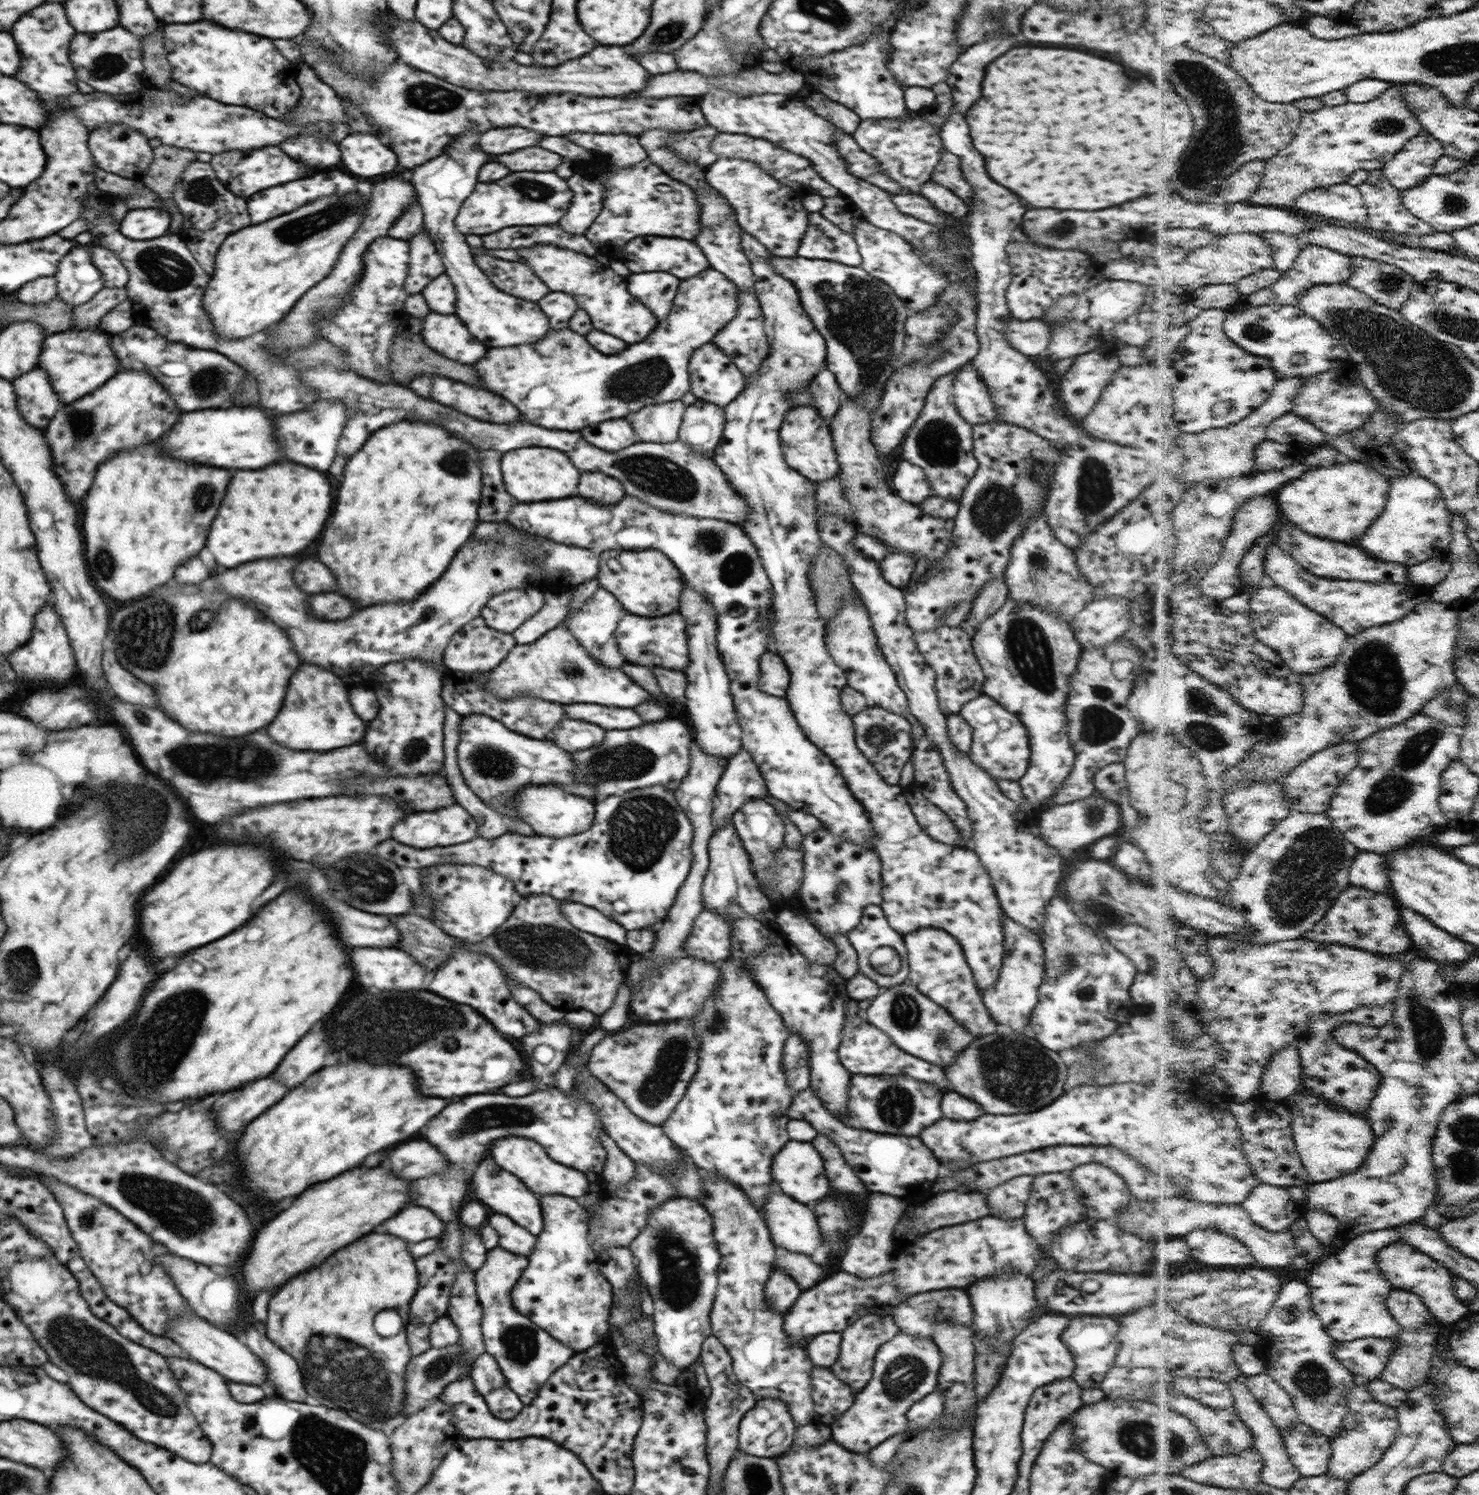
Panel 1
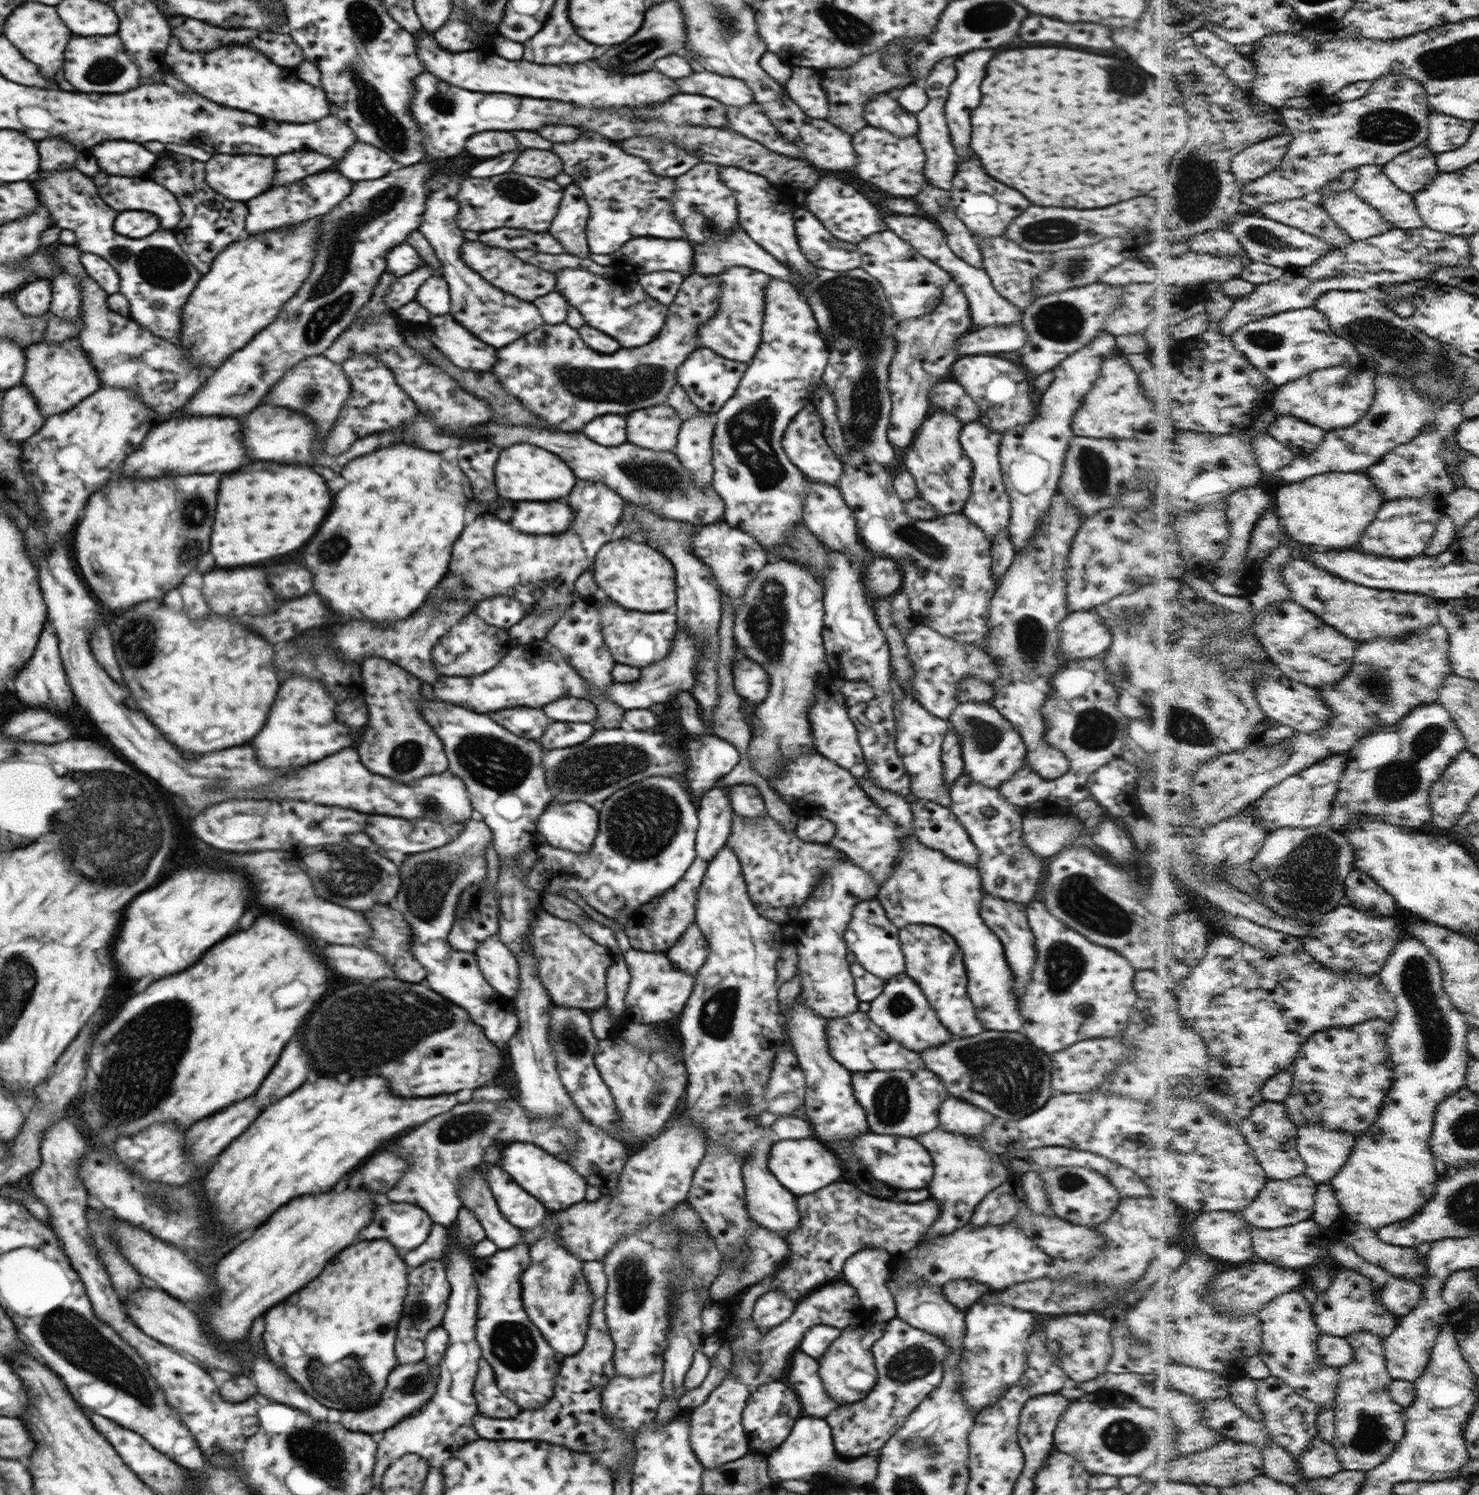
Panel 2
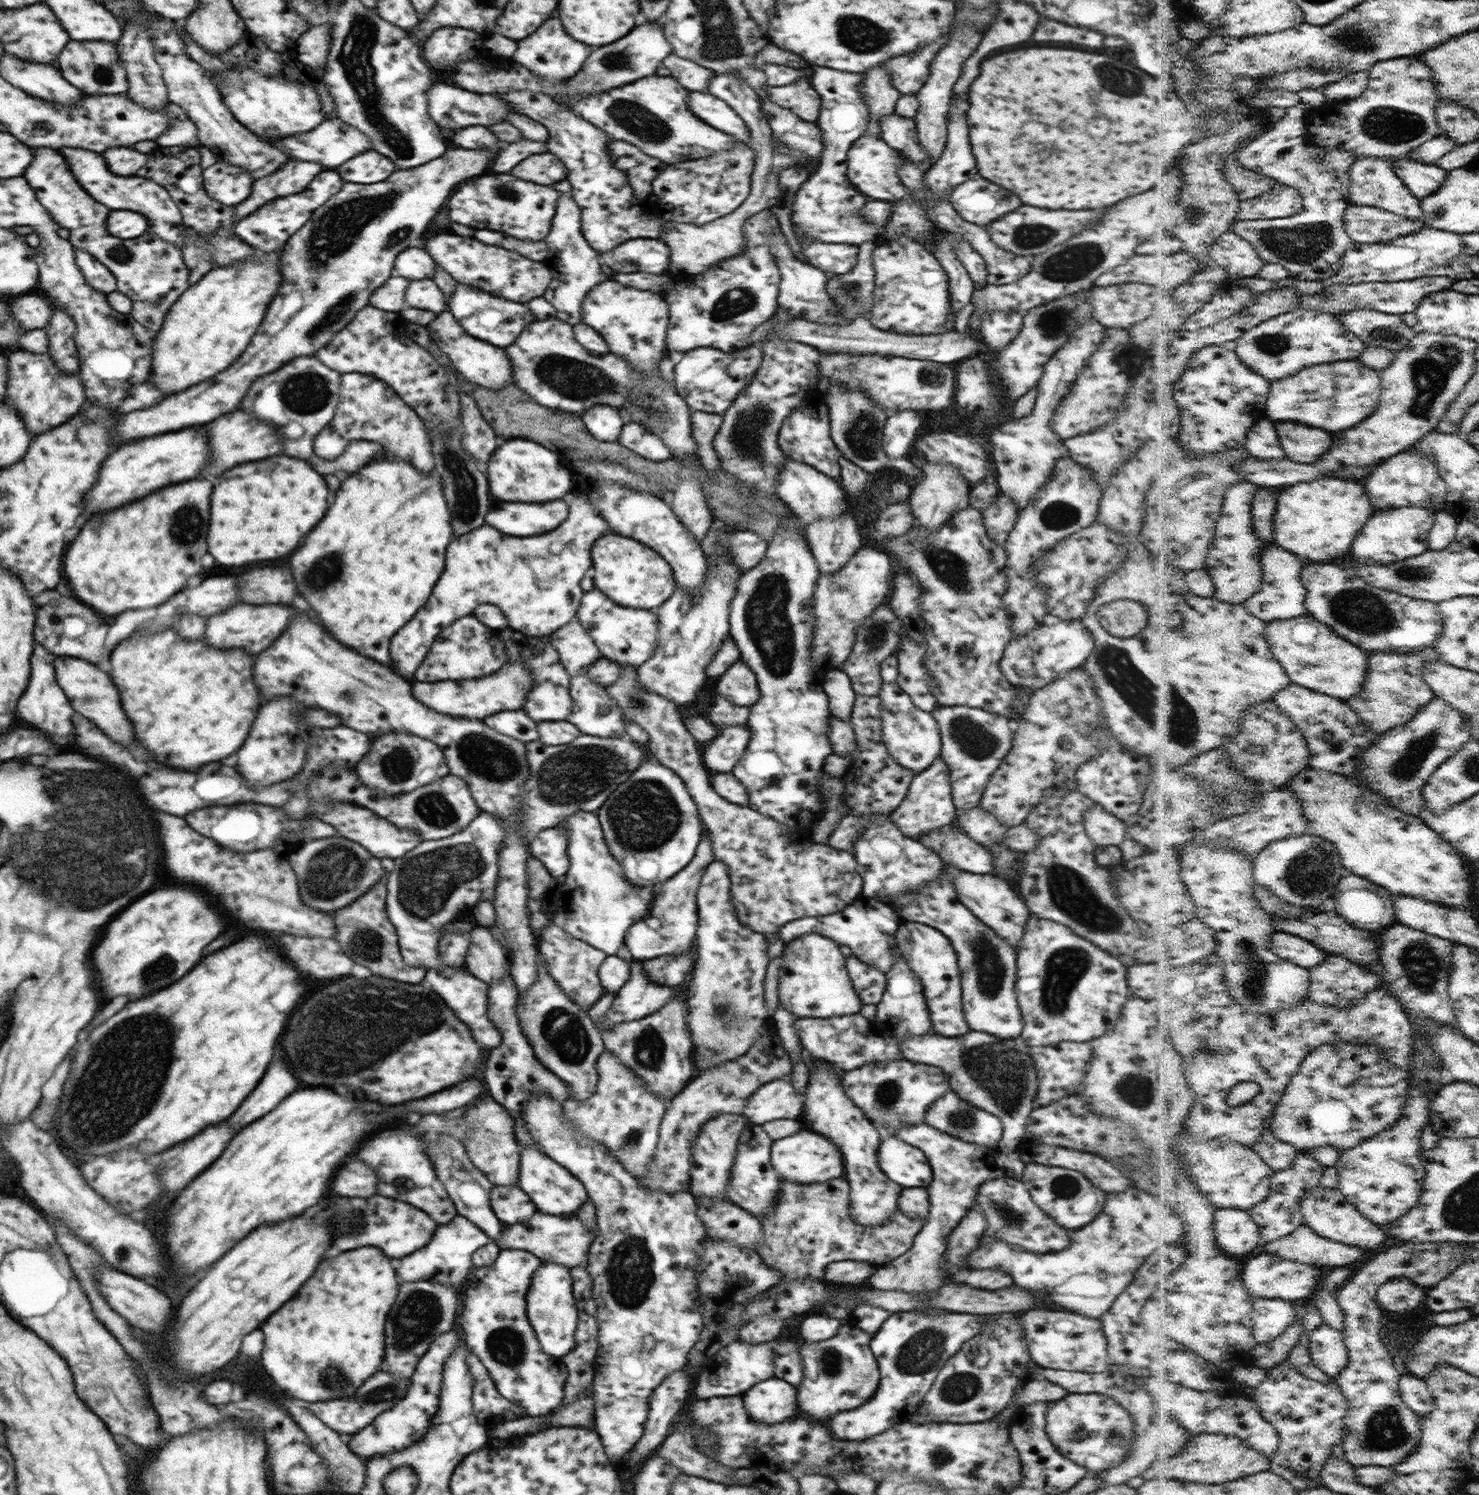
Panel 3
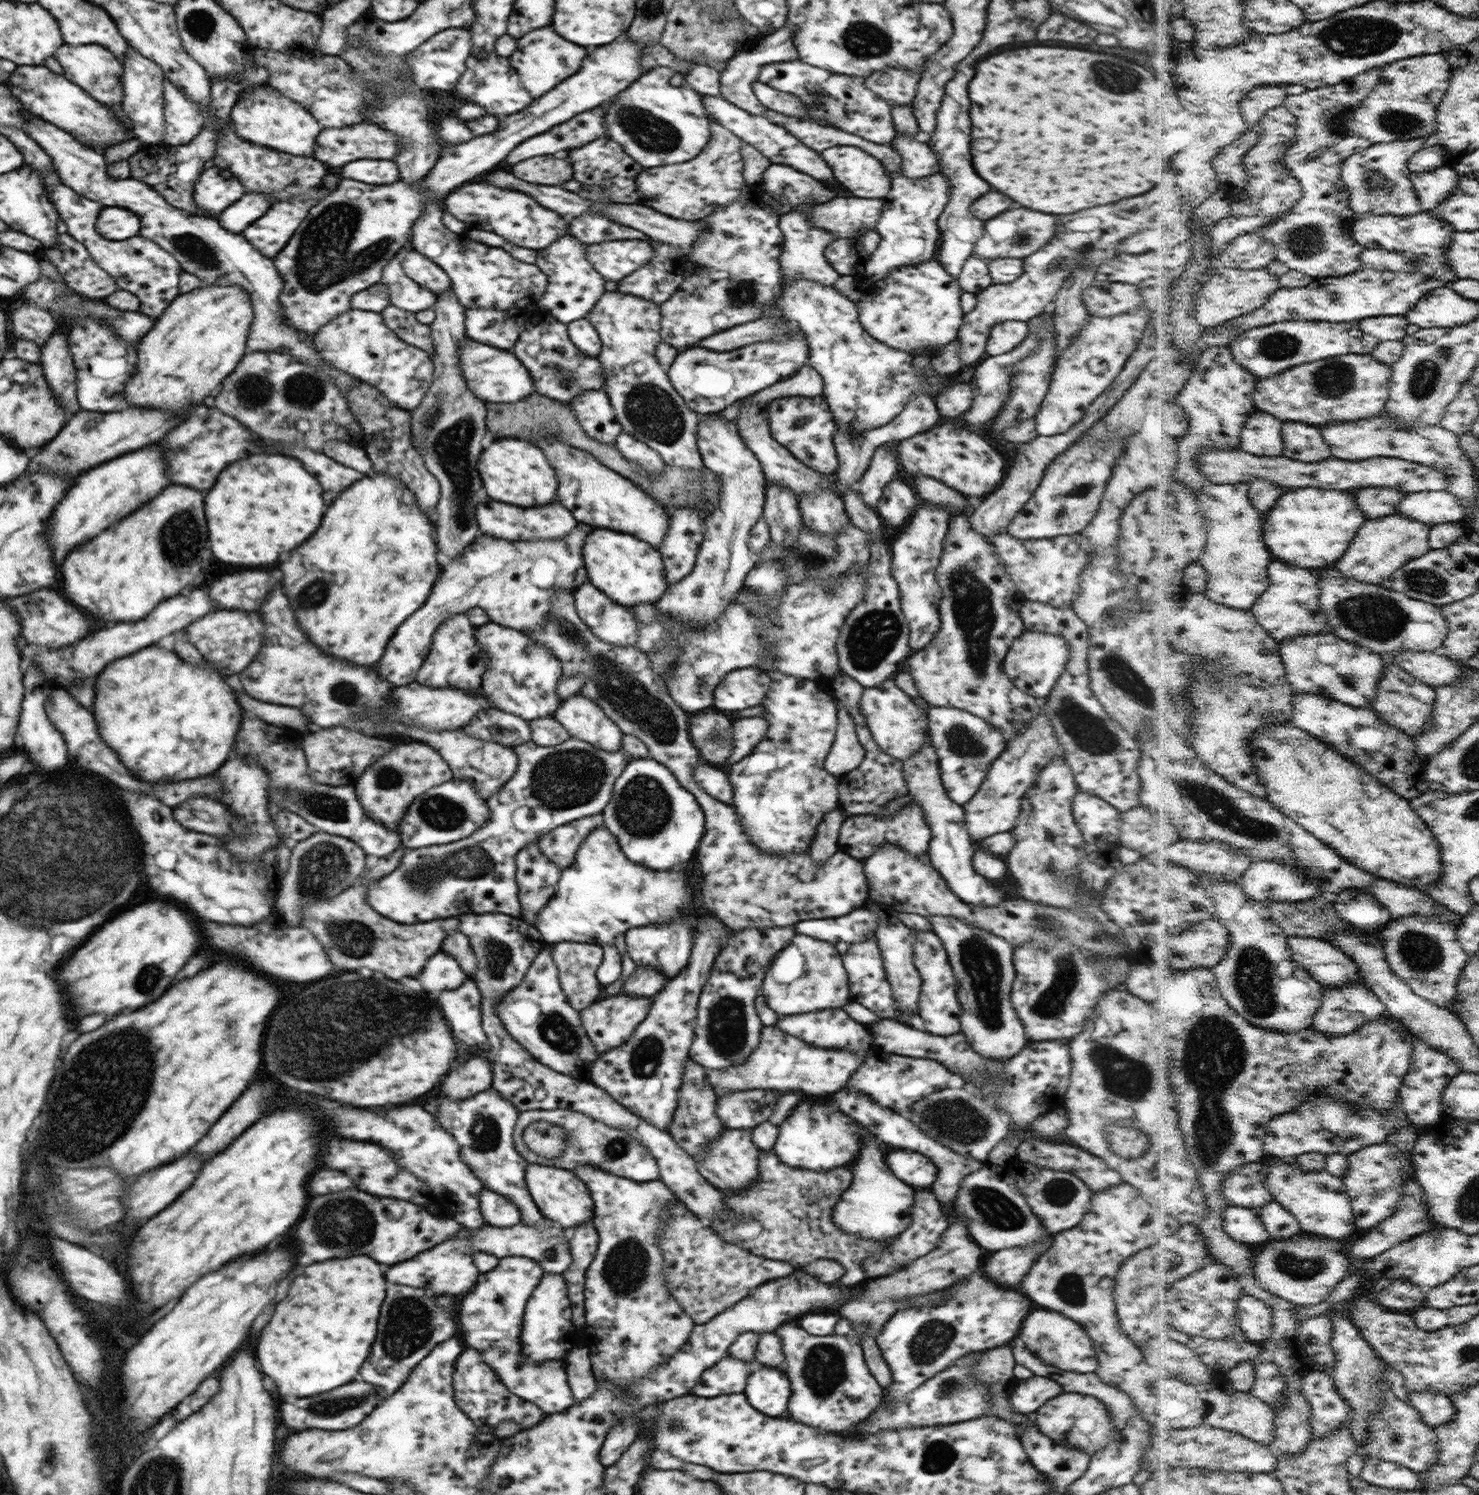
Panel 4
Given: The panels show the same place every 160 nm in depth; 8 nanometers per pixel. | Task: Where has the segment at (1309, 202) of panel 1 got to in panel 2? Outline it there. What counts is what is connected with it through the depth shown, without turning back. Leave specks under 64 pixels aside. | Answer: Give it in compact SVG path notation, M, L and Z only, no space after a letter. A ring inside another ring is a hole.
M1355 190L1326 195L1319 204L1356 241L1380 236L1395 228L1395 224L1381 210L1366 202Z

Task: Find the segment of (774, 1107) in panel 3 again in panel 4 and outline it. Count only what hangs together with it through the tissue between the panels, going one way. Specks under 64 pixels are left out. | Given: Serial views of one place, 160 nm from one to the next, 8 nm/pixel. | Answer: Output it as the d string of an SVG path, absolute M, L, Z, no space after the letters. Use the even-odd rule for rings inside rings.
M746 1090L716 1096L716 1115L726 1129L753 1129L774 1114L782 1092Z

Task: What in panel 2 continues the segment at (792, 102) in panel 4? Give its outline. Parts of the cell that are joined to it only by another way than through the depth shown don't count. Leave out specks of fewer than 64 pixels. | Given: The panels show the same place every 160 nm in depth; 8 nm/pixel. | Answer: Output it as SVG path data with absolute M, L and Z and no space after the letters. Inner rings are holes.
M793 67L791 77L785 82L787 95L814 119L826 120L830 105L827 94L822 90L821 79L815 69Z

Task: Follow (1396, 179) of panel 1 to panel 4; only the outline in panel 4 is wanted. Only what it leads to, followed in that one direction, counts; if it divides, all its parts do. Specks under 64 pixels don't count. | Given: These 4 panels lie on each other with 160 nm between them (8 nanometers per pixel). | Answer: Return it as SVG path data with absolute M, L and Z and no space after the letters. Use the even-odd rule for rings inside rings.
M1449 164L1434 171L1413 172L1412 182L1426 211L1440 208L1460 187L1461 174Z

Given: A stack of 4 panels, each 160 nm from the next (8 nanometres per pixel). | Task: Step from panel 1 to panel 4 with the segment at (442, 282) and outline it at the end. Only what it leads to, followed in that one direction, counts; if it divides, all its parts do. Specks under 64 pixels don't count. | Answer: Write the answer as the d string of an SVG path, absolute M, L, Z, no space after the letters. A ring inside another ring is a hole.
M405 250L388 261L382 269L382 278L379 280L388 291L392 306L410 313L419 313L422 310L432 308L437 301L437 295L431 290L414 282L405 272L402 266Z

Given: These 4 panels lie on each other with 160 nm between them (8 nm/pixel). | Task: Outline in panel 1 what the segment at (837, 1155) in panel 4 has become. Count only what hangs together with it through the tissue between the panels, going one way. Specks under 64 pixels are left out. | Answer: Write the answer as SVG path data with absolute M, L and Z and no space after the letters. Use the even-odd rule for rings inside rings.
M789 1140L781 1147L780 1152L773 1158L771 1173L775 1186L782 1189L784 1194L790 1196L805 1205L812 1205L814 1201L820 1200L831 1192L831 1186L824 1168L823 1158L820 1152L812 1146L811 1142L798 1142Z

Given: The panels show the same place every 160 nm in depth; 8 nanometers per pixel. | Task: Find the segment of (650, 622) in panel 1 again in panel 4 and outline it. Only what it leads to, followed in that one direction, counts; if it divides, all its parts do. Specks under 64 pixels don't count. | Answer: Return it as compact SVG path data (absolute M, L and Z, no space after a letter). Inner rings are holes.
M589 580L575 588L573 597L576 613L595 637L637 648L638 622L630 608L614 603Z

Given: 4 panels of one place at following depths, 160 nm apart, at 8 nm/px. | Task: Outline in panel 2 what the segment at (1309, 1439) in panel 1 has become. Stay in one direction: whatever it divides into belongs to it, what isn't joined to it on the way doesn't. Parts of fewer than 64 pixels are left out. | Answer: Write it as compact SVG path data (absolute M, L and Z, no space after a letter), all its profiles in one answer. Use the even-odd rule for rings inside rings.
M1320 1436L1316 1440L1313 1440L1312 1444L1306 1449L1300 1466L1308 1479L1332 1478L1345 1469L1344 1463L1342 1462L1338 1449L1334 1446L1334 1443L1328 1443Z

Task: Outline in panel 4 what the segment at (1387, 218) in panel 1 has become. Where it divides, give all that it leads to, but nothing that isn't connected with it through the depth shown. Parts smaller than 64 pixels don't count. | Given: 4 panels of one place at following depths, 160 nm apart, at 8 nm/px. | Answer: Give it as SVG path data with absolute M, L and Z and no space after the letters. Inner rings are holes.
M1432 136L1414 140L1396 140L1390 144L1382 142L1382 144L1373 144L1364 152L1354 154L1343 167L1344 183L1348 185L1348 190L1352 194L1351 207L1355 212L1352 222L1372 213L1378 216L1396 214L1402 217L1423 213L1425 208L1416 192L1414 182L1412 182L1413 170L1410 162L1416 157L1416 154L1435 141L1435 137Z

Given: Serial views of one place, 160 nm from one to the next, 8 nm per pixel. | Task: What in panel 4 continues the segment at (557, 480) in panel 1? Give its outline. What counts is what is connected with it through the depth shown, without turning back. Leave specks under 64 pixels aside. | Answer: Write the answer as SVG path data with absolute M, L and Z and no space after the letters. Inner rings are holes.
M496 438L478 457L477 470L490 498L514 506L542 506L556 498L557 476L544 453L532 442Z

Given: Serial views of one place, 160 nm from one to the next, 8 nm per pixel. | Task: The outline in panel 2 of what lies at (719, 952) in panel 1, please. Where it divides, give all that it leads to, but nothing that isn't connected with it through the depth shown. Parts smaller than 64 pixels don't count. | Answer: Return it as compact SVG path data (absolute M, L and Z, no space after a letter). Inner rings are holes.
M693 922L667 951L667 957L678 970L695 975L708 956L708 946L698 925Z

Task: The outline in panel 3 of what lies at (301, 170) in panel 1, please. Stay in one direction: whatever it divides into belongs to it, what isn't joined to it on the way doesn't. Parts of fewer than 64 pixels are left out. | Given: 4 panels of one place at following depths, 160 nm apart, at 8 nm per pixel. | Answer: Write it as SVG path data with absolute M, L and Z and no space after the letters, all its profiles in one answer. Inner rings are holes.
M216 163L203 170L203 186L212 200L226 206L244 202L252 192L252 176L238 166Z

